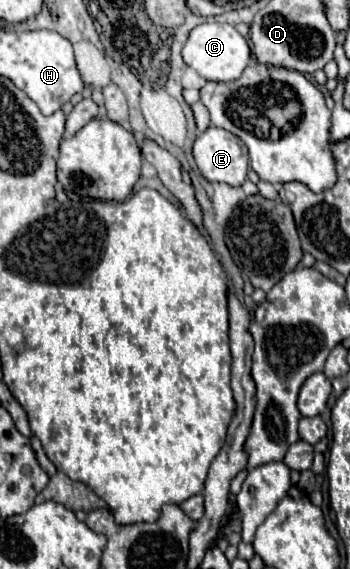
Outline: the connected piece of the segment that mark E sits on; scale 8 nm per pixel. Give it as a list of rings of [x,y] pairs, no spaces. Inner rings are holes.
[[[210,126],[194,142],[194,160],[208,182],[242,186],[248,174],[246,144],[222,128]]]

